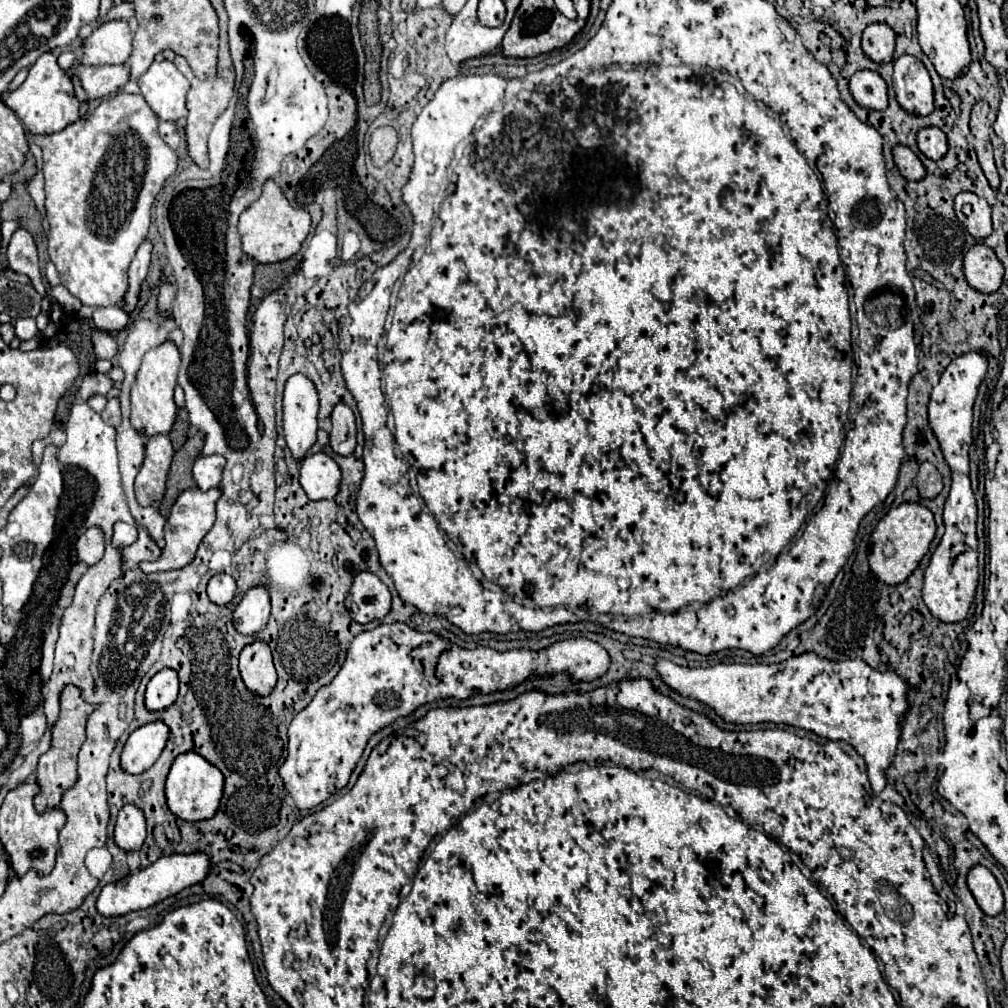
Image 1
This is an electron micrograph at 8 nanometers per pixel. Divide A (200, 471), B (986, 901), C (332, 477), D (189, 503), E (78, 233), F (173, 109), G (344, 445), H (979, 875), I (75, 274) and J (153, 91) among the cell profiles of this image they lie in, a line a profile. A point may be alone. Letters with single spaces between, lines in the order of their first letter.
A
B H
C
D
E I
F J
G

